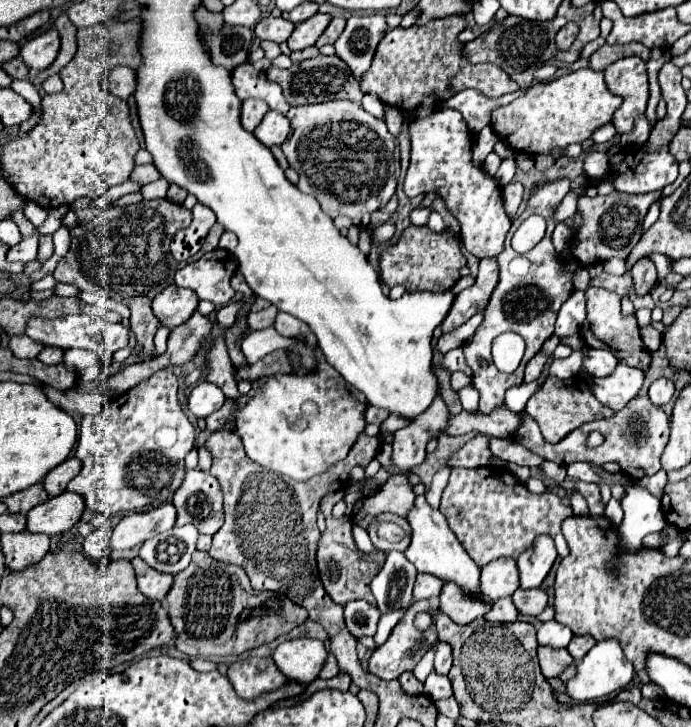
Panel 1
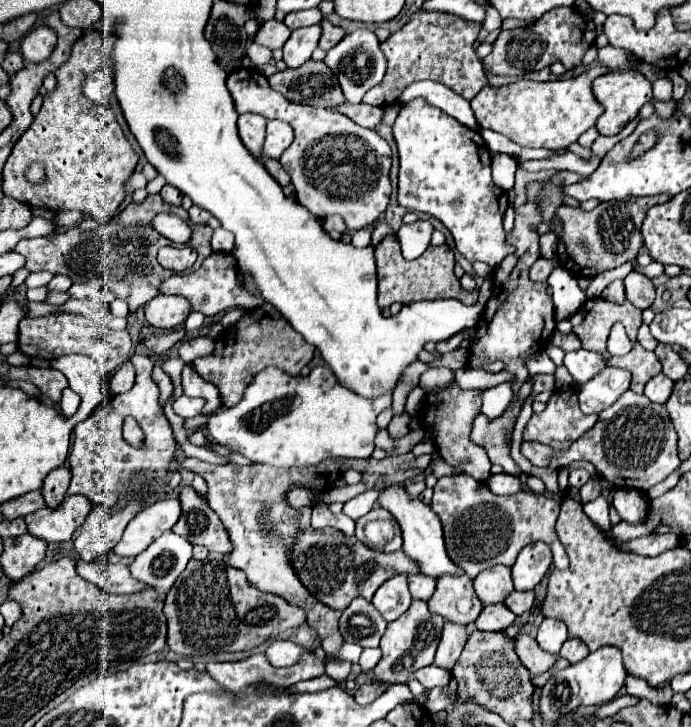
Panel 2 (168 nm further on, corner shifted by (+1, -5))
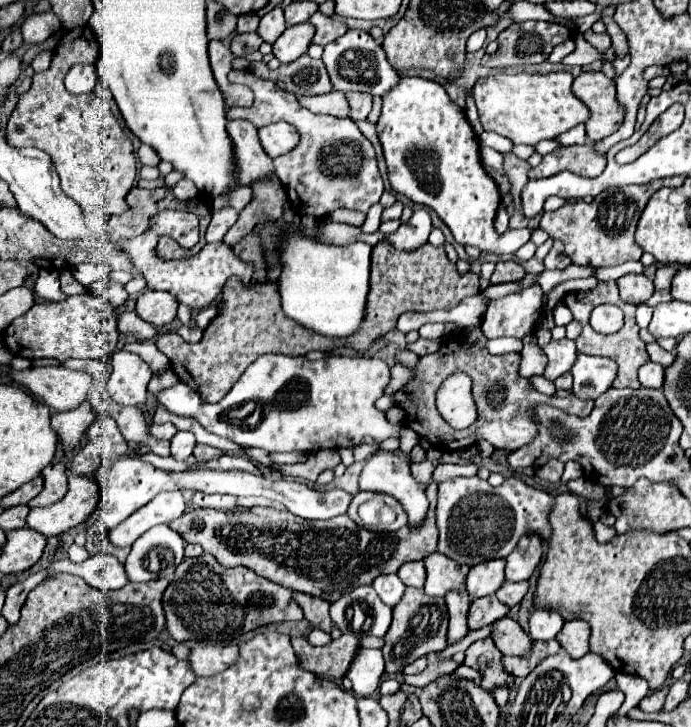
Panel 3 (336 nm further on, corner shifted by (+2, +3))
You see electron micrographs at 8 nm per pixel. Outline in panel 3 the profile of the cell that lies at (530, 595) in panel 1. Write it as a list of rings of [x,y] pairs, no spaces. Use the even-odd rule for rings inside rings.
[[[503,582],[503,586],[497,590],[497,598],[507,606],[515,606],[523,600],[527,588],[527,582]]]

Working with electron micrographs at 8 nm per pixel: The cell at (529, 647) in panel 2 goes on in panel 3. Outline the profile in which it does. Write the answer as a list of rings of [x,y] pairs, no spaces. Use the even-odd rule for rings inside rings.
[[[509,616],[493,624],[491,638],[495,646],[501,650],[501,654],[511,654],[511,656],[525,656],[533,644],[533,640]]]

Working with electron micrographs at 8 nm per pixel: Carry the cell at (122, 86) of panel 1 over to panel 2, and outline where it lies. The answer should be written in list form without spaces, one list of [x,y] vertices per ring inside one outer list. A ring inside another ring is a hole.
[[[110,68],[96,70],[90,74],[84,82],[84,96],[88,96],[92,102],[108,104],[110,96],[114,94],[114,74]]]

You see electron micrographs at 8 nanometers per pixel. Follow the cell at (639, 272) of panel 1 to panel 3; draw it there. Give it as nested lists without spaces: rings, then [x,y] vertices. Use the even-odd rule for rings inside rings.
[[[627,274],[617,280],[617,286],[621,300],[635,306],[643,304],[653,294],[653,282],[643,274]]]

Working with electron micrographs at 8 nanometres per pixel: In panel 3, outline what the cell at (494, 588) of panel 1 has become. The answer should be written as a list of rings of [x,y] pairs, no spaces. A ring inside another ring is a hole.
[[[489,560],[489,562],[481,562],[477,566],[471,566],[471,570],[467,574],[467,582],[465,582],[469,596],[483,598],[483,596],[495,594],[501,588],[501,584],[505,582],[503,568],[505,568],[503,560]]]

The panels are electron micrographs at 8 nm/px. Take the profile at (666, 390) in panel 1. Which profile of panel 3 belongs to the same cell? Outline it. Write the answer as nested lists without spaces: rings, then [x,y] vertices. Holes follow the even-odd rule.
[[[645,362],[639,368],[639,382],[645,388],[661,388],[663,386],[663,368],[655,362]]]

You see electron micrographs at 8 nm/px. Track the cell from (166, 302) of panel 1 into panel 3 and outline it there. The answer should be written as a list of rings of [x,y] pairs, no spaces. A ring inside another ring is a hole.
[[[145,290],[137,298],[135,312],[153,326],[165,326],[165,324],[173,322],[173,318],[177,316],[177,306],[179,306],[179,302],[173,296],[169,296],[167,292]]]

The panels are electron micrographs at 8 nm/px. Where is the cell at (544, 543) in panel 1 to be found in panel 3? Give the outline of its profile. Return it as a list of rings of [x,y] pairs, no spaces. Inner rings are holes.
[[[527,534],[519,540],[515,550],[505,558],[505,578],[509,582],[521,582],[529,580],[533,570],[543,558],[543,544],[537,534]]]

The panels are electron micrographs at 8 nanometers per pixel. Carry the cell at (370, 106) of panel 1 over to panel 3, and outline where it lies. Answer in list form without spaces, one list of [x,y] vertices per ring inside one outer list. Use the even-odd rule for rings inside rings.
[[[349,30],[345,36],[327,44],[323,52],[323,62],[333,82],[333,88],[341,92],[355,90],[355,92],[367,92],[371,96],[383,96],[399,80],[399,74],[387,62],[381,44],[375,42],[369,36],[369,32],[363,30]]]

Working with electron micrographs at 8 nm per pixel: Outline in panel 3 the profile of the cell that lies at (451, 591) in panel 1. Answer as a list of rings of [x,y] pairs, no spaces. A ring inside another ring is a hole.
[[[441,552],[429,554],[423,562],[427,568],[427,596],[445,596],[449,590],[465,590],[465,576],[469,572],[467,566],[453,562]]]

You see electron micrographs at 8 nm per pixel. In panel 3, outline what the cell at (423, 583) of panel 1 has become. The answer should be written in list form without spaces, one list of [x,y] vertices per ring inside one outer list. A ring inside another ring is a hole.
[[[409,562],[409,564],[401,566],[397,576],[401,578],[401,582],[405,586],[423,588],[423,584],[425,584],[425,566],[423,566],[423,562]]]

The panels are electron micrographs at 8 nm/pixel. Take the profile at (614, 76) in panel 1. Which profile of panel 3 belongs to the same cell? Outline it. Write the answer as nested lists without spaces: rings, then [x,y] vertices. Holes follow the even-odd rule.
[[[581,72],[573,80],[573,94],[589,108],[591,116],[585,122],[587,138],[599,142],[613,134],[623,122],[623,108],[615,98],[615,82],[603,72]]]

